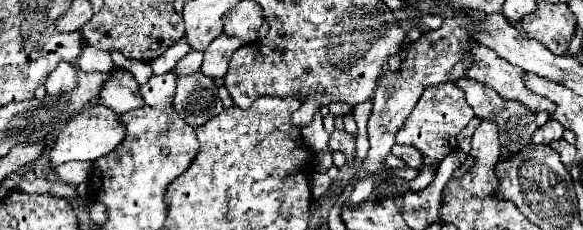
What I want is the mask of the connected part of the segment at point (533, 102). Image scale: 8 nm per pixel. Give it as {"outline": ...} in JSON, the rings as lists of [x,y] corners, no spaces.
{"outline":[[[473,46],[473,60],[475,64],[467,72],[469,78],[491,86],[505,100],[521,102],[535,114],[547,112],[553,116],[555,104],[549,102],[549,98],[533,94],[525,86],[525,72],[521,68],[509,64],[507,60],[501,60],[501,56],[485,46]]]}

